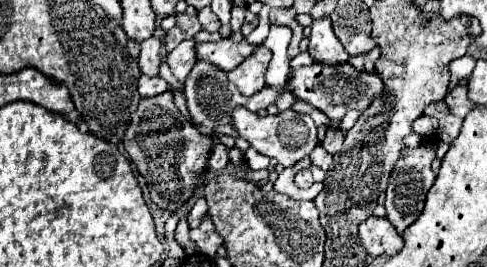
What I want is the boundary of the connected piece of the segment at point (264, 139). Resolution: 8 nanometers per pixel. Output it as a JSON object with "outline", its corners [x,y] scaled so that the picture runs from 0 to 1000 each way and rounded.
{"outline":[[[491,401],[487,416],[478,416],[478,468],[487,476],[491,506],[515,536],[520,558],[528,558],[536,581],[569,596],[581,625],[602,625],[622,588],[630,588],[655,536],[651,491],[647,491],[651,476],[647,476],[643,446],[634,431],[614,431],[598,408],[569,423],[569,431],[532,438],[528,423],[511,423]]]}

